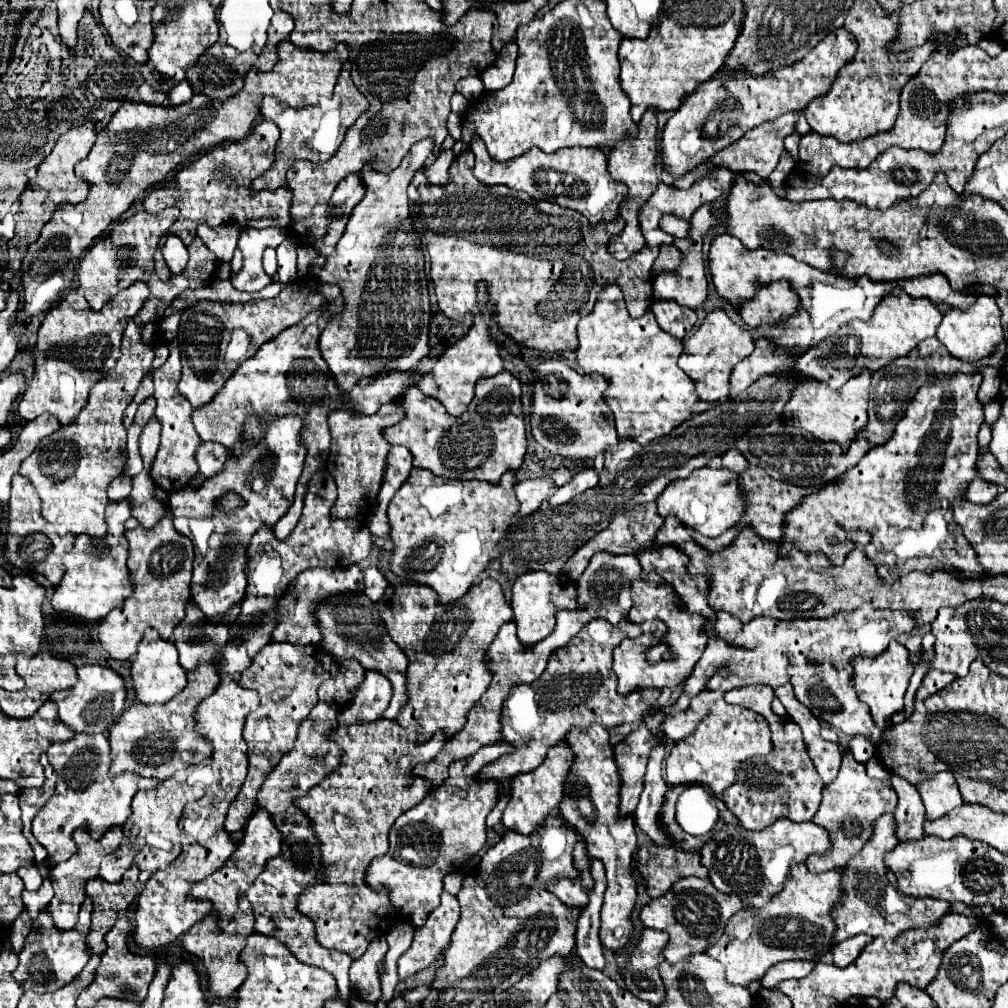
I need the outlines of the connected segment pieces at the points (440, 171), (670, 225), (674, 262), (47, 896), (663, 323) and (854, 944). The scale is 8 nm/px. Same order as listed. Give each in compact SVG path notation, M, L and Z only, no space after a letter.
M452 150L439 154L434 164L425 168L425 175L432 184L443 186L449 178L449 168L454 160Z
M673 214L663 216L663 218L659 220L659 228L661 228L663 232L675 236L675 238L687 238L687 234L689 234L689 222L687 222L687 220L681 220L681 218L673 216Z
M671 244L671 246L661 246L661 252L659 252L659 258L655 260L653 264L653 270L655 274L663 272L663 270L675 270L681 262L681 252Z
M39 868L39 870L43 874L43 878L45 878L43 886L39 890L35 890L35 892L25 892L23 894L25 910L29 912L31 920L37 920L39 912L45 910L47 904L51 902L51 898L53 898L53 886L51 886L51 880L49 880L49 868Z
M657 300L651 306L651 310L655 312L659 326L677 338L685 338L685 334L697 322L697 316L691 308L683 308L681 304L675 304L673 300Z
M859 934L859 936L853 936L853 938L847 938L843 942L839 942L831 954L833 954L833 964L835 966L849 966L859 954L861 950L867 946L867 942L871 940L871 936L865 936L865 934Z

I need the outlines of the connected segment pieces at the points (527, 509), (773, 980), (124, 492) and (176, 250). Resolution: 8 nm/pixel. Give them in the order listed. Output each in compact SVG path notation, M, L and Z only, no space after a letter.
M549 476L541 478L541 480L517 482L515 484L515 494L519 500L517 516L527 516L527 514L535 512L543 500L547 500L549 496L555 494L555 490L557 490L557 486L553 484L553 480Z
M817 956L815 960L797 960L797 962L783 962L783 964L775 964L775 966L771 966L769 970L767 970L767 976L763 976L763 980L761 980L761 984L763 984L763 988L777 988L777 984L779 982L783 982L783 980L789 980L789 978L803 978L803 976L807 976L811 970L813 970L813 966L817 964L821 960L821 956Z
M119 476L115 478L111 484L109 484L109 500L111 502L119 502L119 500L125 500L131 492L131 478L129 476Z
M175 234L167 236L167 242L163 246L163 256L171 274L181 274L185 270L188 263L188 251L179 236Z

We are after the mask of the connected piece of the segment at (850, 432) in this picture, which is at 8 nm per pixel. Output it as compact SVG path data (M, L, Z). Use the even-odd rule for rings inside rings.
M867 368L861 370L859 376L853 376L843 388L831 390L825 382L803 378L799 380L791 400L783 408L783 422L803 428L811 432L819 440L837 442L843 450L849 448L855 434L867 424L867 400L869 400L869 380L871 372Z

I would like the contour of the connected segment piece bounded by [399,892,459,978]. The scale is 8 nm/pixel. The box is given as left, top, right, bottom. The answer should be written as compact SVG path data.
M443 892L441 906L431 912L427 924L415 930L415 938L407 954L399 960L399 978L409 978L415 972L431 966L437 956L449 946L455 924L459 922L459 902L449 892Z

